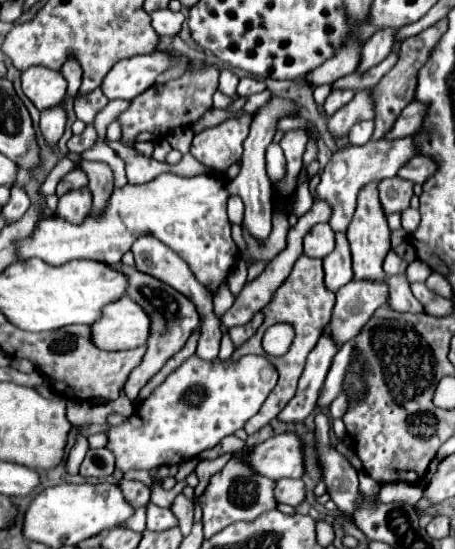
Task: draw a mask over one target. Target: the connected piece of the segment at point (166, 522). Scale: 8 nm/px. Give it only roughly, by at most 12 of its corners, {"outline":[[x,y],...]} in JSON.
{"outline":[[149,503],[147,529],[179,527],[173,511]]}

